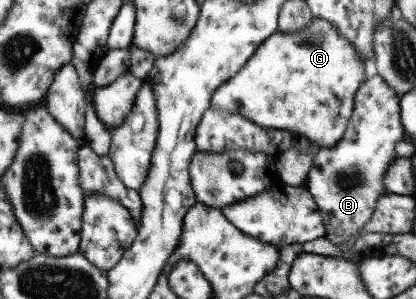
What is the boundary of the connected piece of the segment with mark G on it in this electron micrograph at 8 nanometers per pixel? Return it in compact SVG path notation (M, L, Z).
M326 19L312 21L296 31L276 31L254 51L247 63L212 94L210 106L240 114L262 127L291 131L308 137L319 148L334 146L342 138L353 114L354 96L366 80L366 60L356 47L340 35L337 26Z

